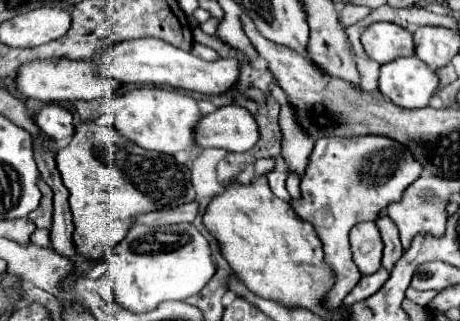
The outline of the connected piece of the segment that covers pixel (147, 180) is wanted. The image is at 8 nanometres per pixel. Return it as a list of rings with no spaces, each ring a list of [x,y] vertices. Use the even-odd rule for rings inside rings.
[[[79,121],[75,125],[75,135],[71,143],[57,151],[55,161],[63,177],[63,185],[69,189],[69,205],[73,213],[73,245],[79,255],[89,261],[105,261],[105,253],[113,249],[129,233],[133,217],[149,211],[157,211],[169,203],[169,207],[189,203],[195,199],[195,189],[191,185],[191,171],[179,165],[173,157],[141,157],[135,155],[131,147],[119,147],[127,139],[115,127],[101,127],[93,121]]]

